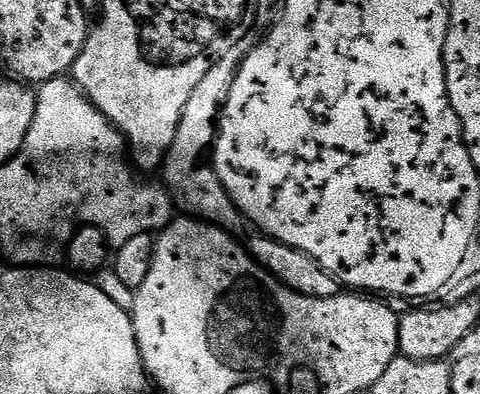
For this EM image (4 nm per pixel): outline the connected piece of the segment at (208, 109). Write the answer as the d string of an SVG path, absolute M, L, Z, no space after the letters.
M251 31L242 40L235 42L211 70L199 86L195 86L195 94L191 94L187 106L183 110L183 118L179 122L179 130L173 139L173 145L169 148L169 155L165 157L163 173L164 183L171 193L178 209L186 208L188 215L200 218L214 226L220 226L226 230L234 230L243 224L243 217L233 205L233 199L229 191L223 186L221 179L217 177L217 169L211 163L210 149L214 147L219 131L219 121L222 111L231 94L231 86L237 77L237 71L241 63L253 53L259 43L256 31Z

